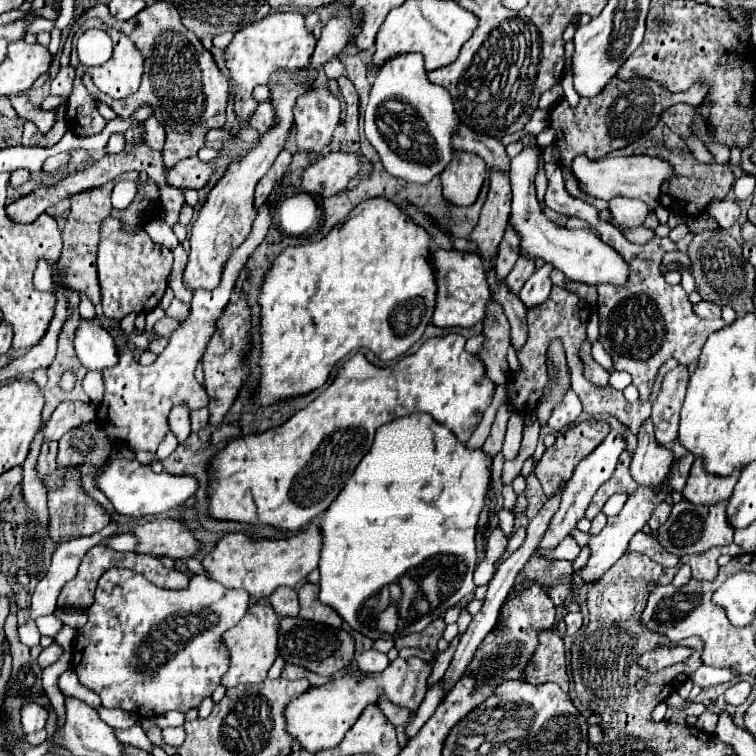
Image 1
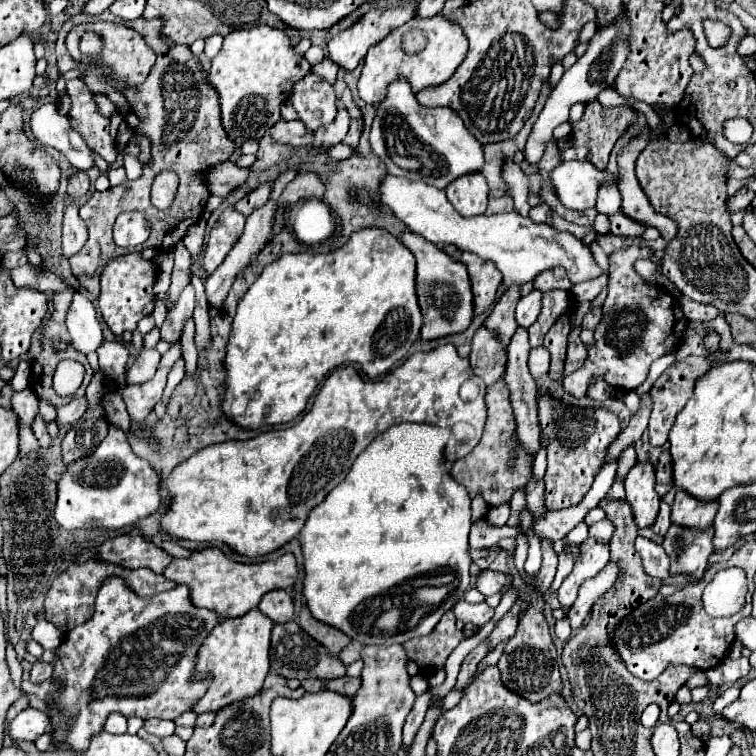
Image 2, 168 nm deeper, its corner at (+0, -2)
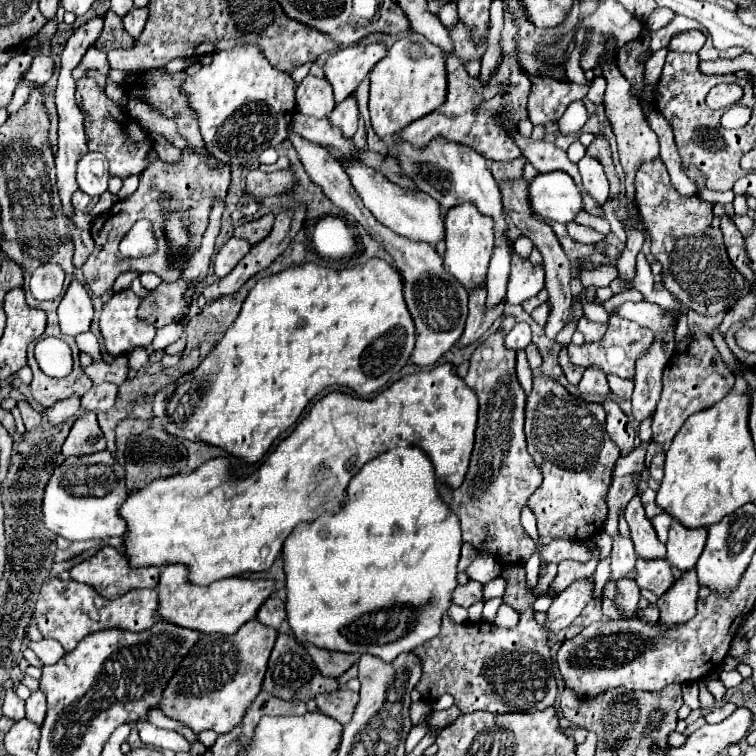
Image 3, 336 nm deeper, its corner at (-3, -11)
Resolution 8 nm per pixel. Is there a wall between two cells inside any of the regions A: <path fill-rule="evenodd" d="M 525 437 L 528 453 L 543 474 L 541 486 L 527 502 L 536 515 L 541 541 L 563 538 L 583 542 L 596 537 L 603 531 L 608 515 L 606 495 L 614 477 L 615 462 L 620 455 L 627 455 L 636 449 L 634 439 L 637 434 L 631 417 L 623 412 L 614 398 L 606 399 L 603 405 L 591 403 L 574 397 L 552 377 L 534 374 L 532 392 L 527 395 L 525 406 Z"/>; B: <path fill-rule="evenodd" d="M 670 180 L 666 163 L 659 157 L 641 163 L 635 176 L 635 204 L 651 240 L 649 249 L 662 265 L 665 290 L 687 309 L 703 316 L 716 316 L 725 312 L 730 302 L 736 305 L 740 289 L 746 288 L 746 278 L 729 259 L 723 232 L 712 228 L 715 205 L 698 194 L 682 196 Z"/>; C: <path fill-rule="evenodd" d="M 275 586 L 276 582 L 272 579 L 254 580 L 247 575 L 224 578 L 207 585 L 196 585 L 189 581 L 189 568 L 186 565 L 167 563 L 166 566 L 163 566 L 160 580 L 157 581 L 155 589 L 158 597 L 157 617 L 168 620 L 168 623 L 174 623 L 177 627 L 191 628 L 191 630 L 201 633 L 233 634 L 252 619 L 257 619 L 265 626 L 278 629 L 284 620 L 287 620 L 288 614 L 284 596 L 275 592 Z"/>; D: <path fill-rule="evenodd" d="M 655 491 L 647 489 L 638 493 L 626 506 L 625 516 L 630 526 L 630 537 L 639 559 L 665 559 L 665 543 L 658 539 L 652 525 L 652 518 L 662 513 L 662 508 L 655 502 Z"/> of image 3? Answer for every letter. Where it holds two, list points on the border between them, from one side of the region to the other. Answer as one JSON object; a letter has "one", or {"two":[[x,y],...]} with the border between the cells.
{"A":{"two":[[603,405],[602,407],[605,411],[605,430],[619,448],[621,454]]},"B":"one","C":{"two":[[276,594],[271,595],[260,606],[255,618]]},"D":{"two":[[640,493],[639,498],[643,511],[651,519]]}}

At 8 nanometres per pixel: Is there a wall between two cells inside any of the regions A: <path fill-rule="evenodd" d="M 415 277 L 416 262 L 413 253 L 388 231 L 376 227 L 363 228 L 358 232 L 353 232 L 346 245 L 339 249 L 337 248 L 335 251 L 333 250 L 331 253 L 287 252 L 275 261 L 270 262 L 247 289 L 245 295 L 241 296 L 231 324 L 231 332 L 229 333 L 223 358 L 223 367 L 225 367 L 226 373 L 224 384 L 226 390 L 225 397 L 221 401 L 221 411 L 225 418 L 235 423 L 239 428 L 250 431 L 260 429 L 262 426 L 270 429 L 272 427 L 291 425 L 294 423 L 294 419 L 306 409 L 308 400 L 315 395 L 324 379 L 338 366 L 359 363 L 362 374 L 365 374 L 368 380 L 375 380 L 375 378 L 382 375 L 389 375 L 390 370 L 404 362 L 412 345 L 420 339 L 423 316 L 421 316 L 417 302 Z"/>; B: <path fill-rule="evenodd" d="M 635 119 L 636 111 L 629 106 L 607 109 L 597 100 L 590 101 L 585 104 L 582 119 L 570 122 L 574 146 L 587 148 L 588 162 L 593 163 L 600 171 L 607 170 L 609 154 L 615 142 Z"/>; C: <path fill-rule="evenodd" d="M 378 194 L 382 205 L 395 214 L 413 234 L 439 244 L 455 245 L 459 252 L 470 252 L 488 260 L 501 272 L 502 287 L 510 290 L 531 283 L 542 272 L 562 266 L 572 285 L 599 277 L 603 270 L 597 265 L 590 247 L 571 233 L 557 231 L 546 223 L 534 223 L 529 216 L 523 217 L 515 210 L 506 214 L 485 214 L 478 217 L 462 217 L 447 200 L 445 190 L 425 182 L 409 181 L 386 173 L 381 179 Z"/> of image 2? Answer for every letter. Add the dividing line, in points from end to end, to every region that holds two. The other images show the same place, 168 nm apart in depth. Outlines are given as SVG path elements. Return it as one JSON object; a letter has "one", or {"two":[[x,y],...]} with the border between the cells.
{"A":"one","B":"one","C":"one"}

